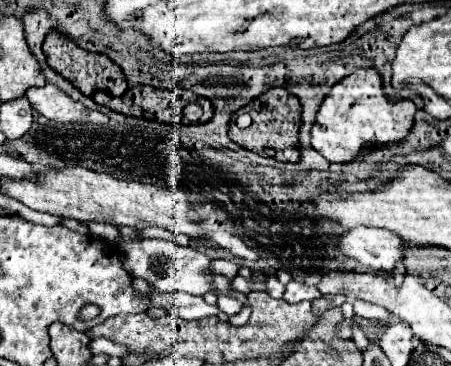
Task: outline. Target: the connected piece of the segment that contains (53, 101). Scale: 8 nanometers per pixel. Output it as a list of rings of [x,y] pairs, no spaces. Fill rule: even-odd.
[[[46,84],[44,88],[32,88],[26,94],[32,108],[52,122],[92,122],[106,124],[108,116],[102,112],[90,112],[84,104],[74,102],[58,86]]]

